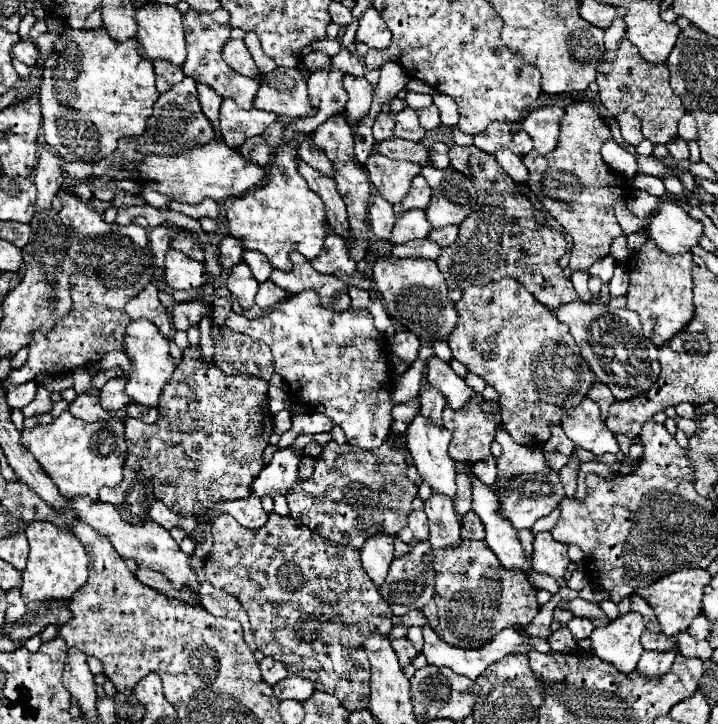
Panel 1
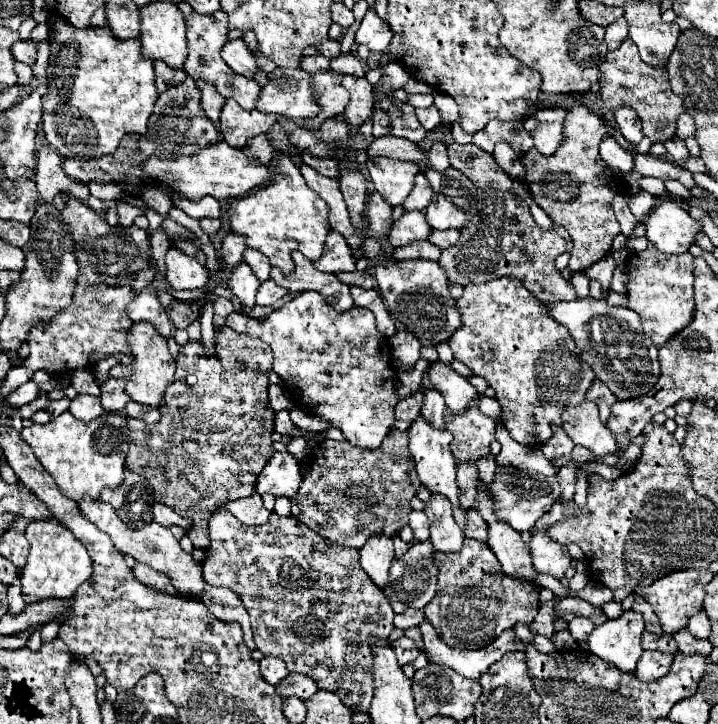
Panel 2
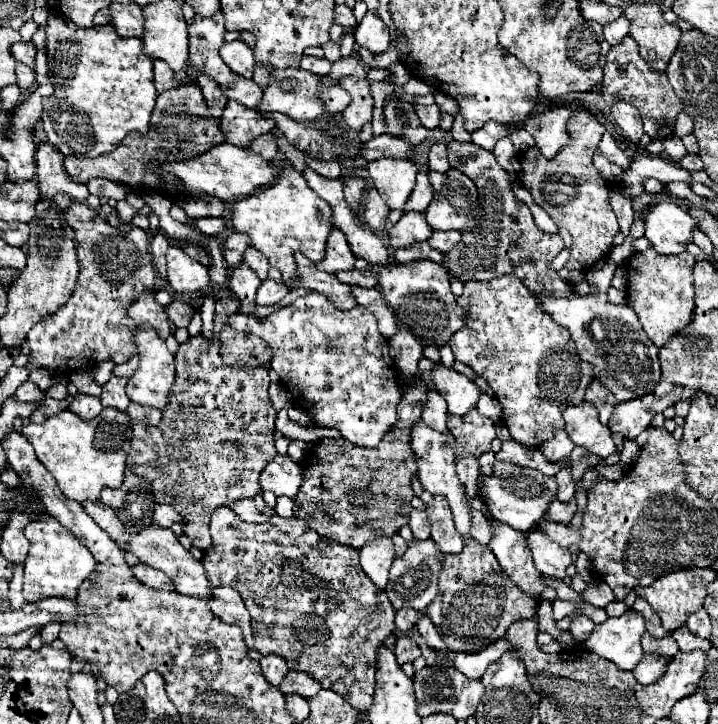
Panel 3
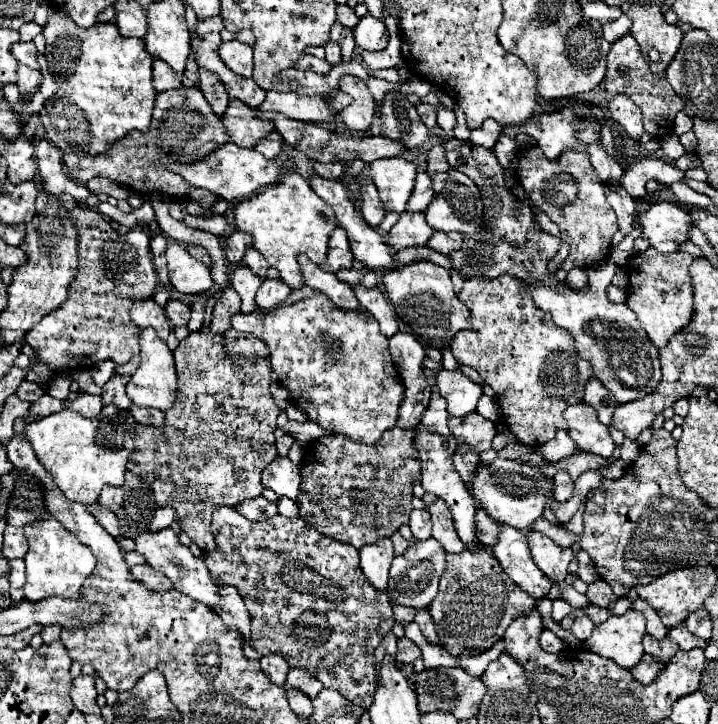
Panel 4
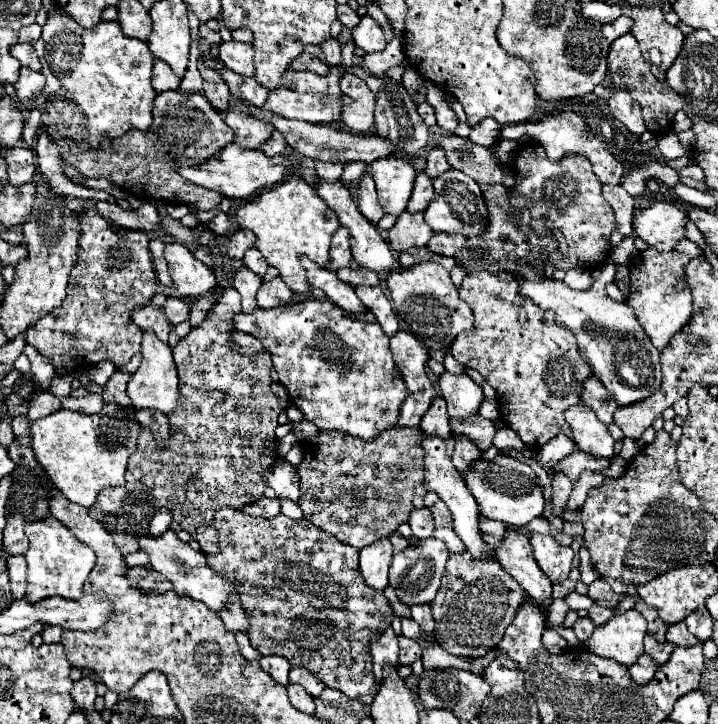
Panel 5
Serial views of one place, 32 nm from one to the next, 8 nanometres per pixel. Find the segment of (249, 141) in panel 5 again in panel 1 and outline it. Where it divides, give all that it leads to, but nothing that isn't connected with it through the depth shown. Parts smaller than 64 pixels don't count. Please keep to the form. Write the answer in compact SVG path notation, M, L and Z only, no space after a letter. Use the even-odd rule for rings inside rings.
M222 100L220 106L220 132L222 140L230 146L236 148L240 146L246 138L262 134L272 122L276 122L276 116L272 112L262 112L262 110L240 110L234 100Z

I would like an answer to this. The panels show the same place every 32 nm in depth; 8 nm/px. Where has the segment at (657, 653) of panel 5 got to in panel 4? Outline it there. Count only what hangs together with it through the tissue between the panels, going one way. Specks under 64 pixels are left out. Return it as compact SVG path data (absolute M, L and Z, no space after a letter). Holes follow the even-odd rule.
M646 634L646 636L642 638L642 646L644 646L644 652L646 652L646 654L656 656L656 660L660 660L660 662L668 662L668 660L676 654L676 650L678 650L678 644L672 642L670 638L656 640L656 638L650 636L650 634Z

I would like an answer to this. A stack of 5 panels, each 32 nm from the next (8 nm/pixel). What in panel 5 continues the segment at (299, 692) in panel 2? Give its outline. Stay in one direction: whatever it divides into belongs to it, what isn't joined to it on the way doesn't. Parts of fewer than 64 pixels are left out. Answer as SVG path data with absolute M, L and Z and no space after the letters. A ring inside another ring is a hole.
M292 668L288 684L304 686L304 690L310 690L310 696L318 696L322 692L322 688L324 688L324 684L312 672L308 672L304 668Z

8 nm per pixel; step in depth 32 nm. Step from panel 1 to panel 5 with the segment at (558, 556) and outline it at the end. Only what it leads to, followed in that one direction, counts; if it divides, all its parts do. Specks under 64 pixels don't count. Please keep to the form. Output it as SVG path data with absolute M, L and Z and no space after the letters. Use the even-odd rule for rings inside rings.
M530 534L532 554L536 558L536 564L542 568L542 572L552 582L564 582L570 574L570 564L574 558L574 552L570 546L560 546L552 536L544 534Z

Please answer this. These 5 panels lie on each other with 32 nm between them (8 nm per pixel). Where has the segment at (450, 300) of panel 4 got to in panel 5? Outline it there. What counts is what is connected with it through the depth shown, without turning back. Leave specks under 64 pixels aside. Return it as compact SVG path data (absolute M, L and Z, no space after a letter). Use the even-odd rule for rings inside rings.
M420 262L410 268L402 268L402 272L394 270L386 276L386 286L394 302L394 310L428 350L444 352L460 332L472 330L472 310L460 300L448 270L440 264Z

